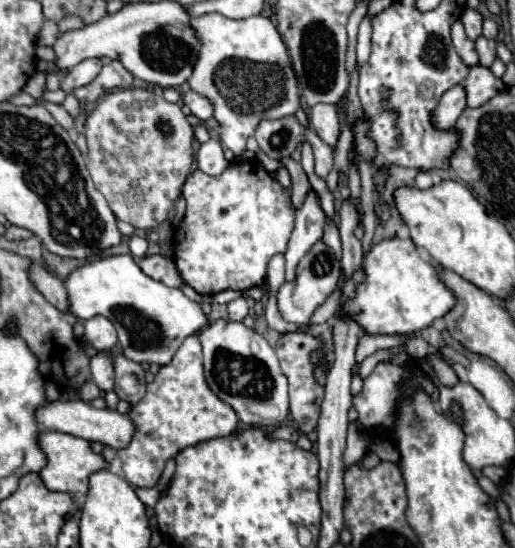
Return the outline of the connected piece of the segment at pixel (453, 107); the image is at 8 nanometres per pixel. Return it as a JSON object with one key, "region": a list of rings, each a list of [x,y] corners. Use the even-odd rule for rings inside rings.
{"region":[[[459,83],[455,87],[451,87],[439,101],[435,113],[433,113],[433,123],[439,129],[449,129],[455,125],[455,121],[459,119],[461,111],[467,105],[467,93],[465,87]]]}

